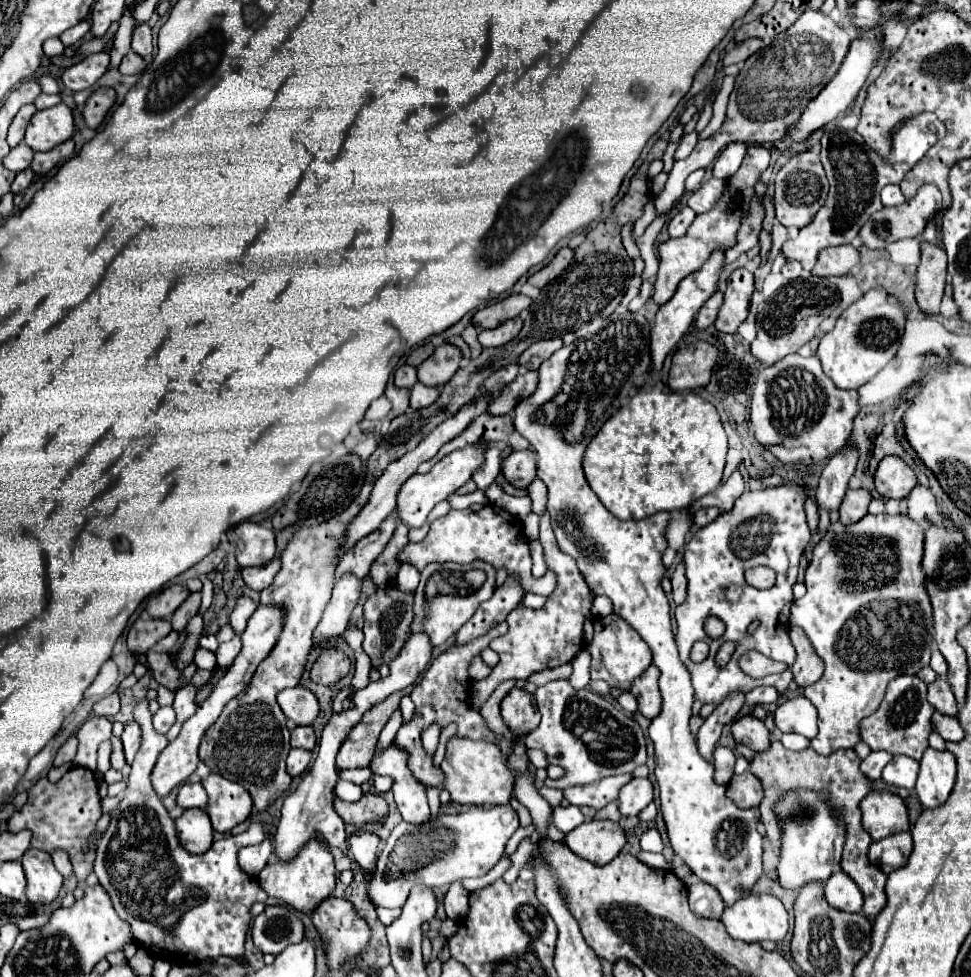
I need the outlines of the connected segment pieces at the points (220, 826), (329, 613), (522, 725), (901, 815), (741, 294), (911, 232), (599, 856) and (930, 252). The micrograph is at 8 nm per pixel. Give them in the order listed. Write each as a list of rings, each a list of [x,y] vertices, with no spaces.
[[[211,773],[201,783],[209,795],[205,811],[209,813],[215,831],[229,833],[235,825],[249,819],[253,811],[253,801],[239,783],[233,783],[217,773]]]
[[[351,575],[343,577],[335,585],[331,601],[325,607],[317,629],[313,631],[313,645],[315,647],[323,647],[327,641],[343,635],[343,631],[349,623],[349,613],[353,611],[353,607],[359,601],[359,593],[361,593],[361,581]]]
[[[511,689],[507,693],[507,697],[501,701],[501,717],[513,735],[527,735],[533,729],[537,729],[537,725],[539,725],[539,711],[535,709],[533,695],[525,693],[523,689]]]
[[[869,793],[861,801],[863,829],[873,841],[885,839],[899,831],[909,831],[907,805],[893,793]]]
[[[739,267],[727,279],[725,303],[717,315],[715,327],[723,333],[735,333],[737,327],[747,319],[749,303],[753,295],[753,273]]]
[[[923,185],[917,195],[909,201],[905,201],[903,205],[897,207],[883,207],[881,211],[873,213],[869,217],[869,221],[863,225],[861,229],[861,239],[867,247],[871,249],[885,249],[889,243],[899,241],[899,239],[907,239],[907,237],[919,237],[925,229],[925,225],[929,223],[931,217],[935,217],[941,211],[941,193],[935,185]]]
[[[587,821],[565,835],[565,845],[593,865],[607,865],[625,845],[625,831],[613,821]]]
[[[921,241],[921,263],[917,267],[917,303],[925,313],[939,313],[947,277],[947,253],[937,243]]]

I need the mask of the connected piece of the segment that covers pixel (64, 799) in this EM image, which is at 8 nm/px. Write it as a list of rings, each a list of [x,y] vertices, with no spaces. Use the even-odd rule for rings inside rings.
[[[71,767],[59,783],[51,783],[47,777],[43,777],[27,791],[29,793],[27,805],[9,819],[9,831],[29,829],[33,833],[31,847],[47,851],[47,853],[55,849],[67,851],[73,863],[73,871],[79,881],[85,881],[85,877],[93,871],[93,859],[95,859],[93,849],[97,841],[93,841],[91,853],[83,855],[83,843],[91,837],[95,823],[101,817],[101,799],[97,793],[95,777],[97,775],[85,767]]]

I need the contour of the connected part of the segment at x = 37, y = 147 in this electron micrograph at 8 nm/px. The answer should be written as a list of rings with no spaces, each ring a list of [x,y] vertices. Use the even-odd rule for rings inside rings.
[[[65,103],[37,111],[29,121],[25,143],[33,151],[49,151],[73,137],[73,113]]]

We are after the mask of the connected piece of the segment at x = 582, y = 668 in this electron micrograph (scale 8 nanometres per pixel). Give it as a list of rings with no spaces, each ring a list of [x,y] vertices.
[[[583,649],[583,651],[571,661],[571,665],[573,665],[573,675],[569,677],[569,683],[573,685],[573,689],[585,689],[585,687],[589,685],[589,661],[591,661],[591,657],[589,657],[587,649]]]

